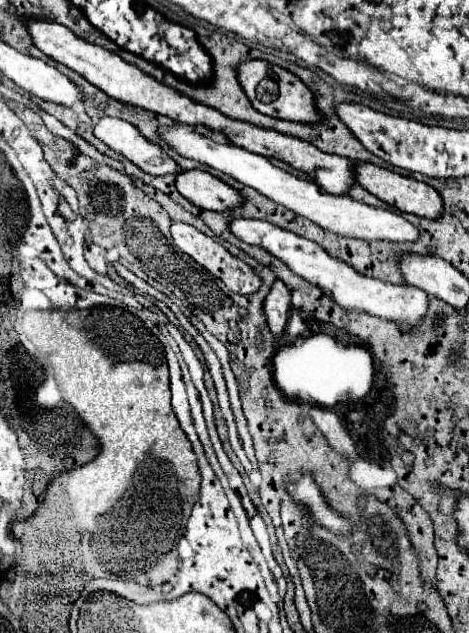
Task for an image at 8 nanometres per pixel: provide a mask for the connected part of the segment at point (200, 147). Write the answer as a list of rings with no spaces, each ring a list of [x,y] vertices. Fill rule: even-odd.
[[[174,124],[170,128],[162,128],[160,134],[180,156],[208,164],[210,168],[220,170],[220,172],[232,176],[234,180],[256,188],[260,194],[268,196],[270,200],[294,210],[296,214],[316,222],[318,226],[324,226],[326,230],[330,230],[334,234],[348,236],[348,238],[362,238],[368,242],[370,240],[412,242],[418,238],[418,230],[408,220],[404,220],[400,214],[396,214],[392,210],[368,206],[364,202],[350,198],[348,194],[340,194],[340,196],[328,194],[320,188],[320,184],[316,180],[302,180],[294,174],[288,174],[282,168],[274,166],[266,156],[242,150],[242,148],[232,146],[232,144],[216,144],[216,142],[212,142],[200,134],[194,134],[194,126]]]

